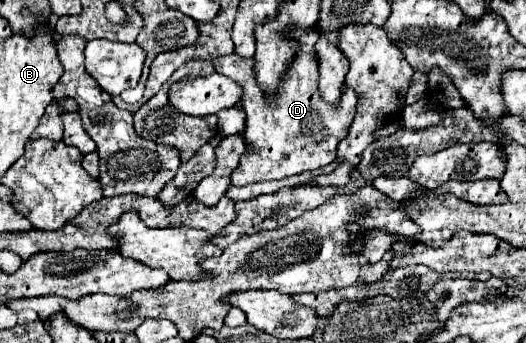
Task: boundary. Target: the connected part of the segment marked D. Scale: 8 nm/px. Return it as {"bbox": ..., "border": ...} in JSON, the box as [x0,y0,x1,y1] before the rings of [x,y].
{"bbox":[212,27,358,185],"border":[[[316,27],[290,29],[286,37],[300,43],[294,61],[280,77],[278,93],[266,95],[256,83],[254,57],[240,57],[236,53],[216,57],[212,61],[216,73],[234,79],[242,87],[242,109],[246,111],[246,153],[232,173],[232,185],[250,185],[266,179],[284,179],[294,173],[320,169],[336,159],[336,147],[346,137],[354,113],[358,95],[350,87],[342,87],[342,97],[336,105],[328,105],[318,95],[318,59],[314,43],[320,33]]]}

